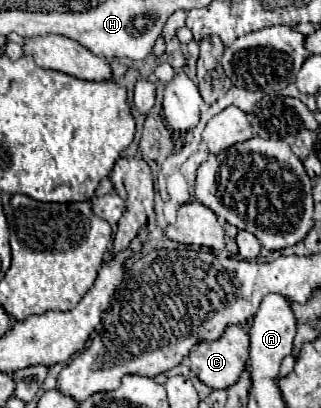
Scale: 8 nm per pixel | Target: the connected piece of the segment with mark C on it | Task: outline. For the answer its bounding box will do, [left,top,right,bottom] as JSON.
[188,325,250,389]

